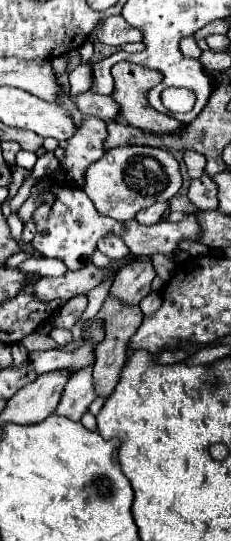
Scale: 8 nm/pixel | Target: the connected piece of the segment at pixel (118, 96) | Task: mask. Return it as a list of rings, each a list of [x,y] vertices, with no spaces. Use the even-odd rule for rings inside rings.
[[[120,61],[112,67],[112,77],[116,81],[116,89],[112,93],[112,97],[118,101],[120,105],[120,119],[122,123],[128,123],[128,125],[134,125],[138,129],[144,129],[148,133],[154,133],[154,135],[162,135],[162,133],[180,133],[186,123],[180,123],[176,121],[174,117],[168,117],[168,115],[162,115],[154,109],[150,109],[148,101],[146,101],[146,91],[154,85],[158,85],[158,81],[162,81],[162,73],[158,73],[156,69],[150,69],[150,67],[142,67],[142,65],[136,65],[136,63],[128,63],[128,61]]]

